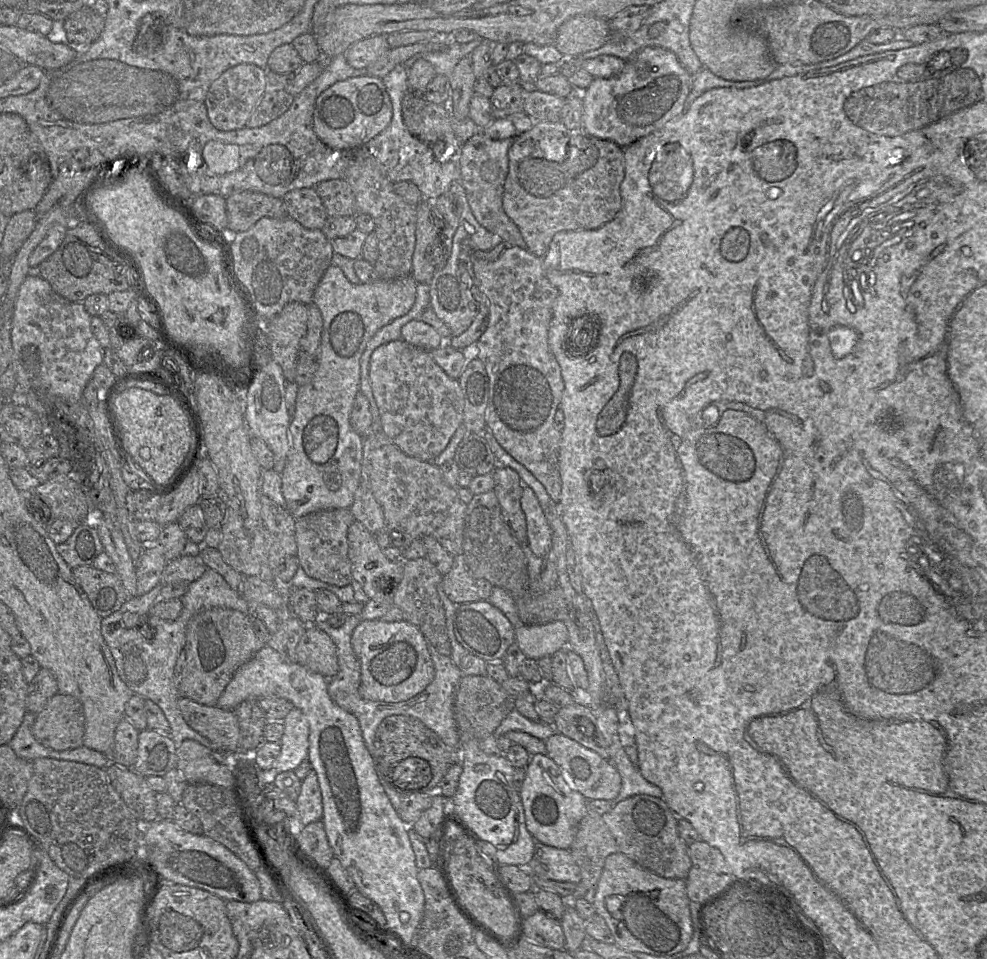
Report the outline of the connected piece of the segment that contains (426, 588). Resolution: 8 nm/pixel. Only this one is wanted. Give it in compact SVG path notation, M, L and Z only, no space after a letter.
M427 558L404 561L403 578L393 598L393 605L399 607L405 621L412 623L423 633L429 644L444 656L450 657L451 645L446 628L446 615L438 594L438 585L443 576Z

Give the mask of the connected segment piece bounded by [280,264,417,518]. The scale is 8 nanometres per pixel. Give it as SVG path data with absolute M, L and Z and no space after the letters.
M331 264L318 283L312 303L318 307L323 320L319 351L316 356L317 370L312 380L298 386L296 410L289 424L290 448L280 473L281 490L287 509L294 518L328 509L350 508L354 494L361 484L363 457L362 437L350 424L354 399L360 392L360 358L374 334L405 315L416 298L417 282L412 275L393 280L378 279L370 284L352 284L343 271Z

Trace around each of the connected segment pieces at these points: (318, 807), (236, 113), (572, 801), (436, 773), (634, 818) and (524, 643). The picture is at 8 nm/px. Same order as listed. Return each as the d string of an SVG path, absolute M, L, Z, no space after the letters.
M314 770L301 781L300 792L295 802L299 820L303 825L322 819L322 796Z
M239 64L224 71L209 87L205 98L211 124L220 131L246 127L246 123L268 89L267 71L254 64Z
M545 754L531 755L525 767L525 778L520 790L526 828L534 838L546 846L569 850L577 833L578 825L587 813L588 800L570 788L562 771Z
M411 716L386 717L374 737L374 767L381 779L400 795L435 792L447 770L456 762L456 749L450 749L441 738L420 720Z
M649 795L628 797L602 815L602 819L614 837L620 853L661 877L687 878L691 868L688 845L678 834L678 817L663 799Z
M563 621L515 628L515 642L526 658L538 660L551 657L568 641L568 630Z

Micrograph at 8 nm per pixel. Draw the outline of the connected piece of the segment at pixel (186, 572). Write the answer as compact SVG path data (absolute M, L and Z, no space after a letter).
M181 555L169 560L161 574L160 585L176 582L193 582L199 579L206 571L207 566L200 555Z

